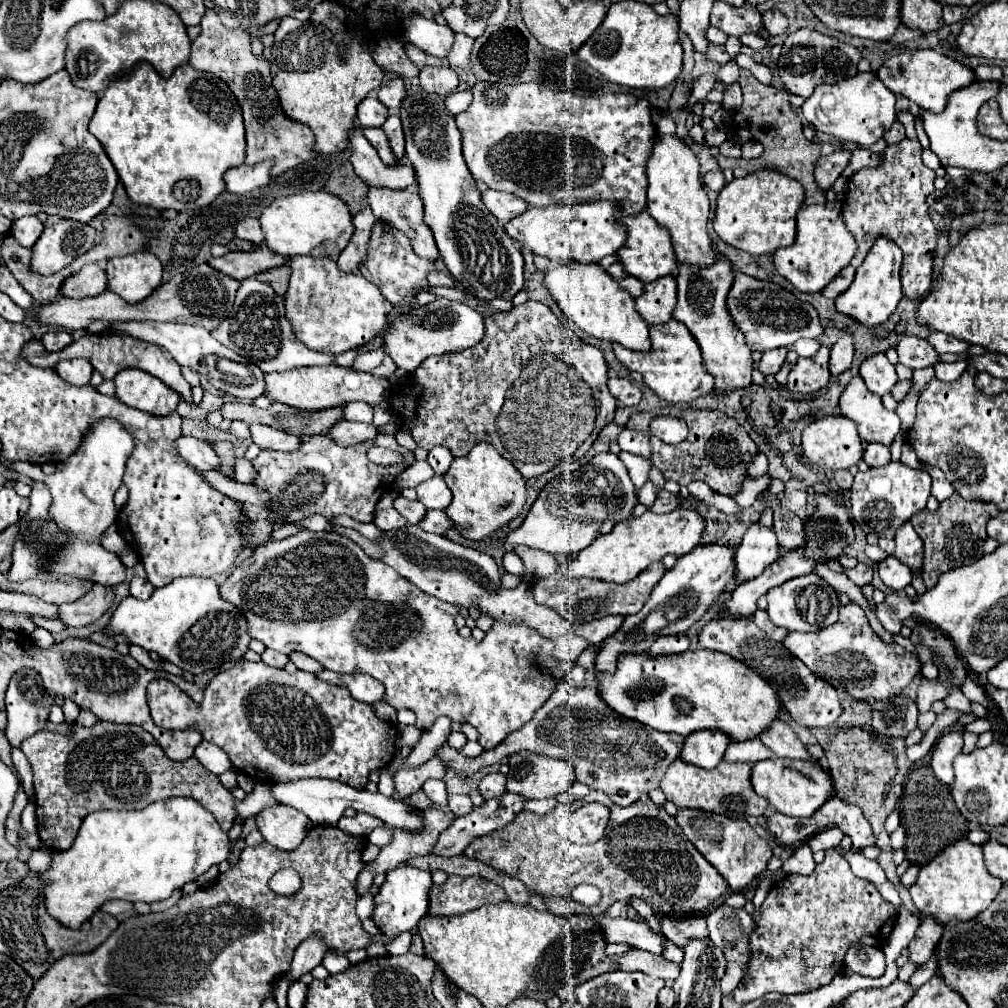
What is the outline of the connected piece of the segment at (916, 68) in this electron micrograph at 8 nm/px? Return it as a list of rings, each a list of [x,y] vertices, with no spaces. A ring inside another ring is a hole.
[[[914,50],[914,52],[902,52],[882,64],[882,70],[878,70],[878,78],[894,92],[902,94],[910,100],[914,100],[922,110],[942,112],[948,104],[948,96],[960,88],[966,88],[976,80],[976,72],[970,66],[964,66],[936,50]]]

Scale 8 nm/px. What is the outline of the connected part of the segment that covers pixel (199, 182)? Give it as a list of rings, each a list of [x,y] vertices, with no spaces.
[[[144,62],[138,64],[132,74],[112,82],[98,100],[96,112],[90,120],[90,132],[104,146],[130,200],[156,210],[172,208],[182,212],[204,208],[226,190],[222,180],[224,172],[240,166],[246,154],[242,110],[234,94],[226,82],[218,80],[214,74],[198,72],[188,64],[176,68],[170,78],[162,78],[148,62]]]

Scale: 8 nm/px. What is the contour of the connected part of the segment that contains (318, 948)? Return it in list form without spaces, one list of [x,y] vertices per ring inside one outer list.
[[[312,936],[312,938],[304,940],[294,952],[294,960],[288,970],[290,982],[298,982],[304,974],[312,972],[322,962],[324,954],[326,954],[326,944],[320,938]]]

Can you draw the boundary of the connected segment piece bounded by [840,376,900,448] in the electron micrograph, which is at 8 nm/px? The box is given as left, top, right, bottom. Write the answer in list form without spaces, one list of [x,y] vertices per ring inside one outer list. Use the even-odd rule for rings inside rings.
[[[854,376],[840,396],[840,410],[844,416],[858,424],[860,438],[868,444],[882,444],[892,448],[900,432],[900,418],[888,412],[880,396],[874,396],[860,376]]]

